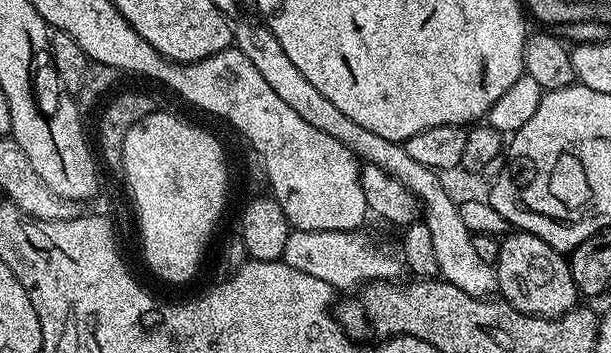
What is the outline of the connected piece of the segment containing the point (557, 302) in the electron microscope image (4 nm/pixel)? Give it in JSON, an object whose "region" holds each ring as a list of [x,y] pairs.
{"region":[[[508,231],[499,241],[499,257],[494,265],[499,283],[498,295],[521,314],[552,320],[554,316],[565,315],[580,303],[581,293],[573,282],[568,257],[533,234]]]}

